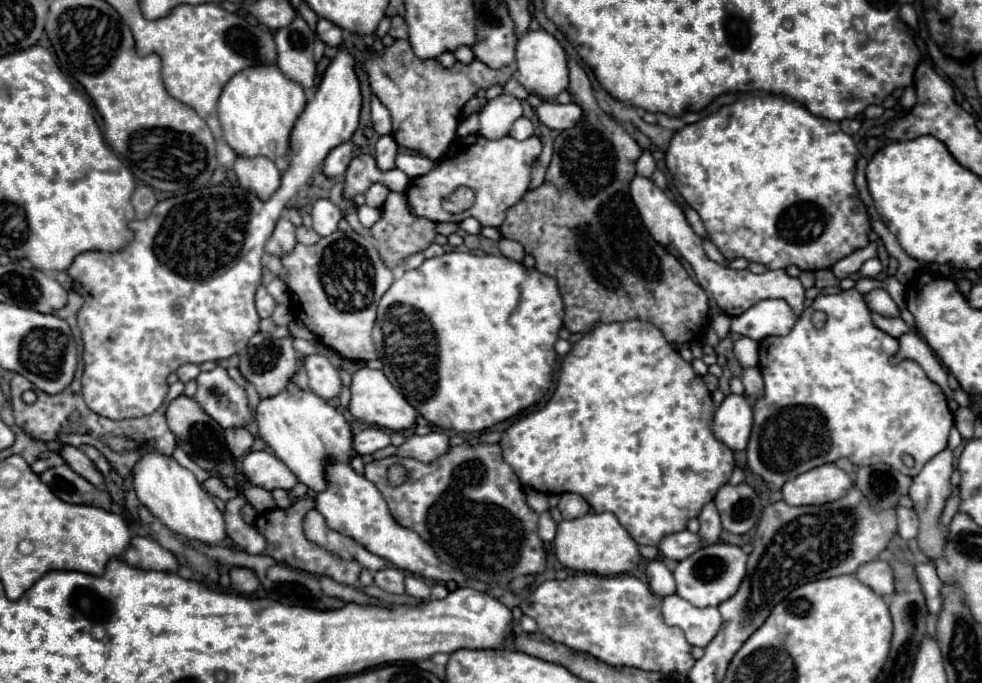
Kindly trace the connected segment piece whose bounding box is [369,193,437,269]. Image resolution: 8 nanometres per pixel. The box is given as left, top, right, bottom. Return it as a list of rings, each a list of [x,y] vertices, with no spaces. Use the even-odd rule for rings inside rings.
[[[389,193],[389,197],[385,199],[385,203],[381,207],[381,219],[369,231],[371,231],[371,237],[375,241],[375,247],[383,259],[383,263],[389,269],[397,269],[409,255],[425,251],[435,241],[435,237],[437,237],[435,225],[437,223],[411,213],[405,193]]]

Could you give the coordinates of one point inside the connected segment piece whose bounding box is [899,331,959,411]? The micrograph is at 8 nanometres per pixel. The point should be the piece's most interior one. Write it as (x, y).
(911, 346)

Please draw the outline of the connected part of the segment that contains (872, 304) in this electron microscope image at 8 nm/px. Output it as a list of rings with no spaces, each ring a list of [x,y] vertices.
[[[875,289],[871,293],[865,295],[865,301],[869,305],[871,311],[885,315],[885,317],[899,317],[899,307],[895,305],[895,301],[889,297],[889,293],[885,289]]]

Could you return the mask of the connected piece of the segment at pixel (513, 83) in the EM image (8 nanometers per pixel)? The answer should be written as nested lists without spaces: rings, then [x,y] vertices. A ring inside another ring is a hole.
[[[513,71],[513,77],[503,85],[503,91],[505,93],[509,93],[509,95],[515,95],[517,99],[527,99],[527,91],[519,85],[519,81],[517,81],[517,71]]]

